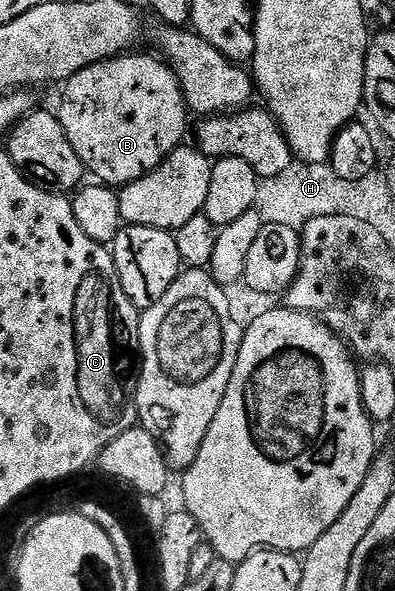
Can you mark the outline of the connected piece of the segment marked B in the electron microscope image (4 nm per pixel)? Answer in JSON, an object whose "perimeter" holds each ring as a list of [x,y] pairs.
{"perimeter":[[[126,52],[106,62],[96,62],[71,76],[64,83],[65,95],[61,98],[59,109],[63,132],[67,132],[67,140],[71,140],[71,148],[75,148],[86,171],[92,177],[94,174],[98,183],[114,188],[130,186],[154,170],[167,155],[175,152],[186,141],[185,129],[191,119],[191,111],[185,104],[185,94],[181,91],[177,73],[169,63],[156,53],[137,53]]]}

